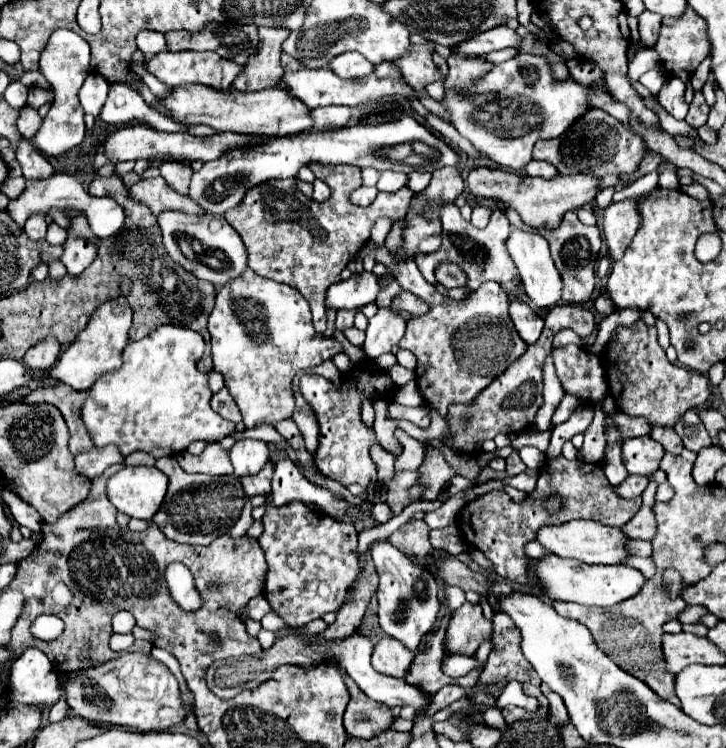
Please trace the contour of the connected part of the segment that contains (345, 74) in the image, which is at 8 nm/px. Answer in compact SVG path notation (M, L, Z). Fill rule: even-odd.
M343 53L331 61L329 69L343 79L357 79L371 75L375 71L375 63L367 61L361 53Z

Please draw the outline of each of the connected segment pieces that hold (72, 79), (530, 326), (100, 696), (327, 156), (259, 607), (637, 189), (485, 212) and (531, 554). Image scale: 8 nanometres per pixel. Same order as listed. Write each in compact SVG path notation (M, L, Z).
M57 29L47 47L41 53L39 59L39 71L45 75L45 79L53 85L55 89L55 101L49 109L49 113L43 119L43 125L39 129L39 133L33 137L33 145L49 155L49 157L57 157L73 147L77 147L83 137L85 137L85 121L83 121L83 107L79 103L79 89L85 81L85 77L89 75L89 45L83 37L79 37L77 33L69 31L69 29Z
M519 299L511 301L509 313L511 313L511 319L513 319L515 329L517 329L517 333L521 335L521 339L523 339L525 343L533 345L533 343L539 339L541 331L543 331L543 325L545 325L545 323L543 323L543 317L537 315L527 303L523 303L523 301L519 301Z
M125 653L99 667L81 669L83 675L65 685L67 703L73 715L89 723L111 723L135 731L165 731L185 719L179 683L171 671L151 655Z
M405 115L399 121L391 123L381 123L381 125L349 125L349 127L339 127L339 129L309 129L299 135L289 135L289 137L275 137L267 143L261 145L251 145L251 147L231 147L225 151L223 157L205 163L199 173L193 173L191 177L191 187L189 187L189 197L197 201L207 213L223 215L231 207L237 207L247 191L259 183L265 183L269 179L289 179L297 177L299 169L309 165L309 163L323 163L323 165L355 165L355 167L373 167L377 171L403 171L411 173L415 167L401 165L397 161L391 161L385 153L387 147L403 145L403 143L415 143L421 141L429 147L433 147L439 155L439 159L427 167L419 167L419 171L427 169L439 169L445 165L457 165L459 155L449 149L441 139L431 135L423 125L419 125L413 117Z
M265 595L253 597L253 599L247 603L247 607L249 607L249 615L251 615L251 619L255 619L255 621L261 621L261 617L269 613L269 603L267 603Z
M662 159L660 165L655 171L627 185L621 191L614 192L613 202L614 203L619 202L631 197L642 197L645 195L649 195L651 191L653 191L658 187L659 171L665 167L666 167L666 160Z
M475 205L473 207L473 215L471 215L471 223L475 225L475 227L487 227L487 223L489 223L489 217L491 217L491 209L489 207L485 207L485 205Z
M531 541L531 543L527 543L525 545L525 553L527 553L527 557L529 559L541 559L543 555L549 555L549 551L545 551L545 547L541 545L541 543L537 543L537 541Z

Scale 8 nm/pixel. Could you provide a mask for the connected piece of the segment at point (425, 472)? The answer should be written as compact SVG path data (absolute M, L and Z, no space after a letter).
M427 449L425 459L419 467L419 475L419 481L423 483L423 501L435 501L445 481L451 481L457 471L445 461L441 449Z

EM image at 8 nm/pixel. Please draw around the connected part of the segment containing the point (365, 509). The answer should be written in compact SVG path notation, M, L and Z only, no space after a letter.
M279 461L275 465L271 499L275 505L285 505L289 501L315 503L315 505L323 507L325 513L329 513L333 519L343 517L343 511L347 511L347 515L351 515L353 519L359 519L359 515L363 515L363 513L373 515L371 501L365 499L361 505L353 505L349 501L337 499L331 491L309 483L291 461Z

